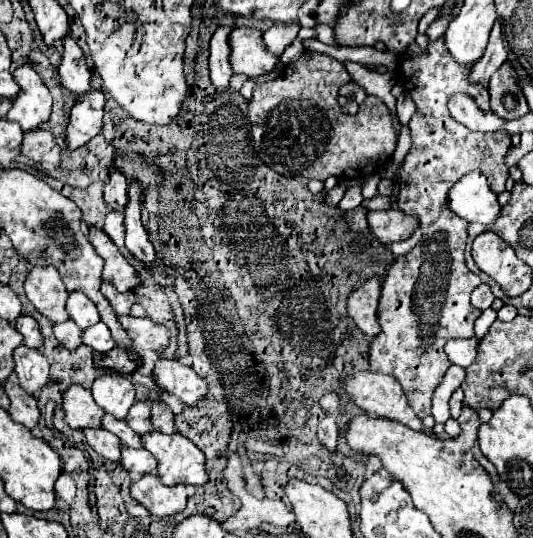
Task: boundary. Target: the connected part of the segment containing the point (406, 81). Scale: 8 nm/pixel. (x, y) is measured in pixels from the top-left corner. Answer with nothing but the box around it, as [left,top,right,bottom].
[369,38,511,418]

